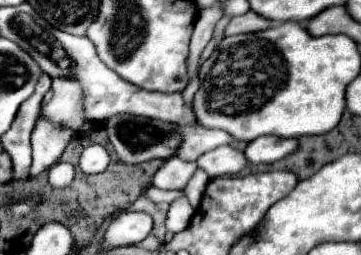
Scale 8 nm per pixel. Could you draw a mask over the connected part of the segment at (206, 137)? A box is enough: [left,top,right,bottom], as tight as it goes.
[178,127,232,161]

